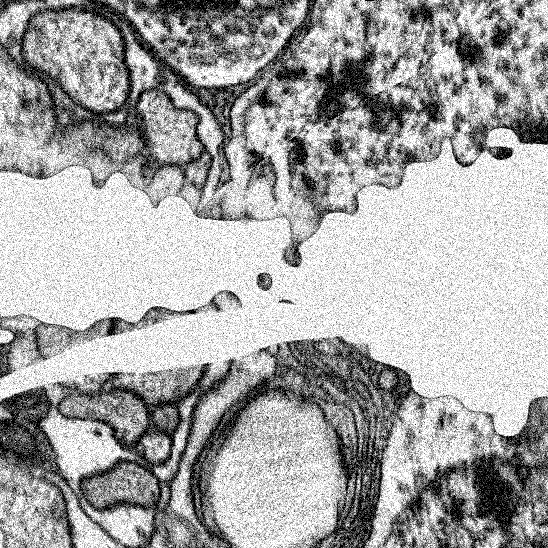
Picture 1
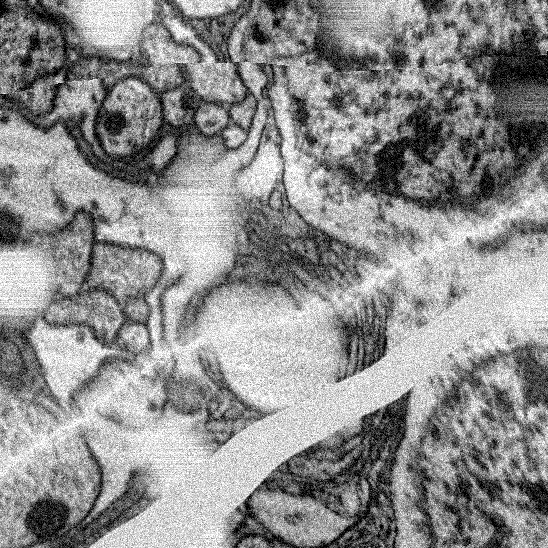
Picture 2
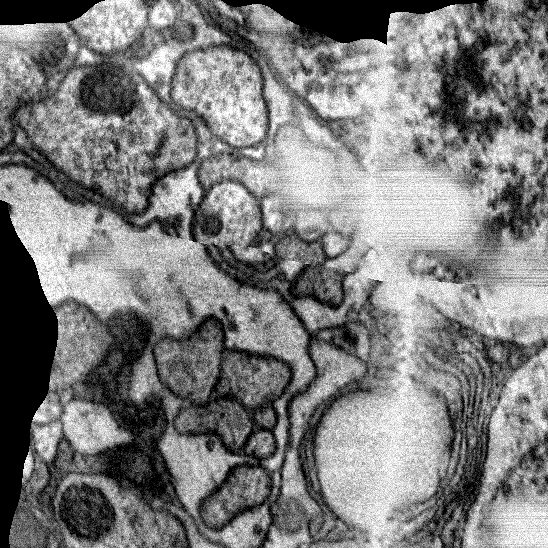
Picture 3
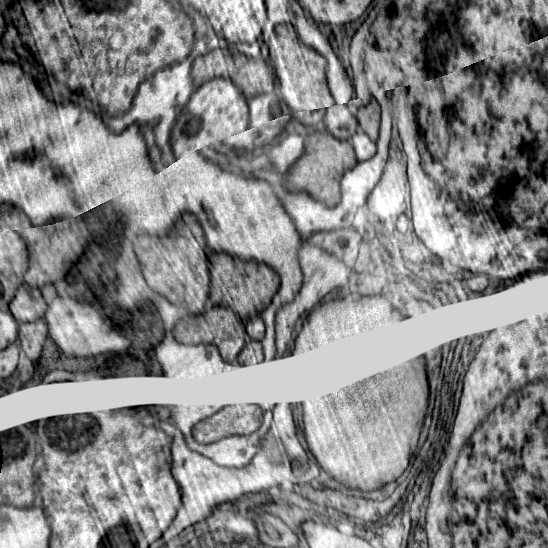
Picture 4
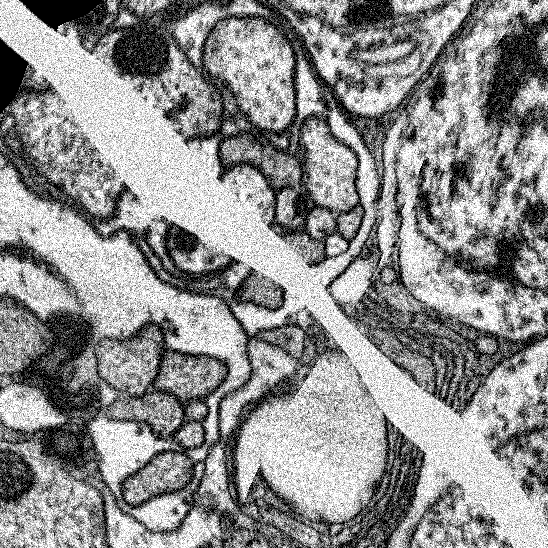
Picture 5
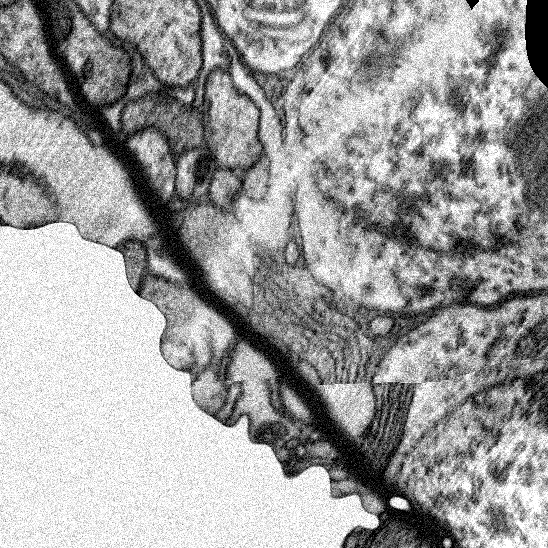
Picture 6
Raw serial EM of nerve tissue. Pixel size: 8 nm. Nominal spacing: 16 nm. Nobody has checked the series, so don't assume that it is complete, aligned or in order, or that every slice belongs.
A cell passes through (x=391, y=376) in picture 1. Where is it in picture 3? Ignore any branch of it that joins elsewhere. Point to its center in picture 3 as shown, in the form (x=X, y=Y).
(x=498, y=354)

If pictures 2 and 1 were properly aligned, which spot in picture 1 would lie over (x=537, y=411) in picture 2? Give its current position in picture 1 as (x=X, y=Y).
(x=487, y=522)

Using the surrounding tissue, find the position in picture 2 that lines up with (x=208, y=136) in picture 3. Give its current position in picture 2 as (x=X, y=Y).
(x=77, y=40)

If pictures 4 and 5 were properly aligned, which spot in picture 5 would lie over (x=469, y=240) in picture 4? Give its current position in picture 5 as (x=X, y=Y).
(x=472, y=297)

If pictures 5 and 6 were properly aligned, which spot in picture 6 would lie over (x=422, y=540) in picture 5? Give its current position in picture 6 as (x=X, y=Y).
(x=407, y=476)

